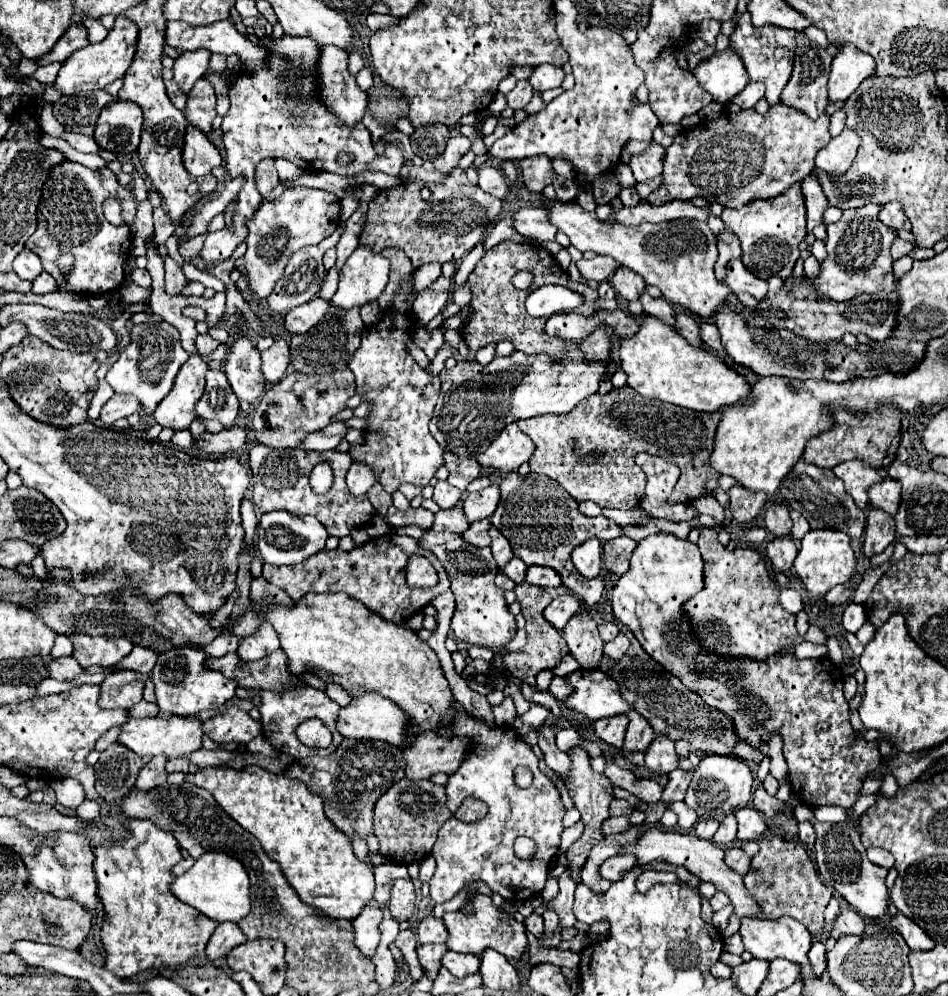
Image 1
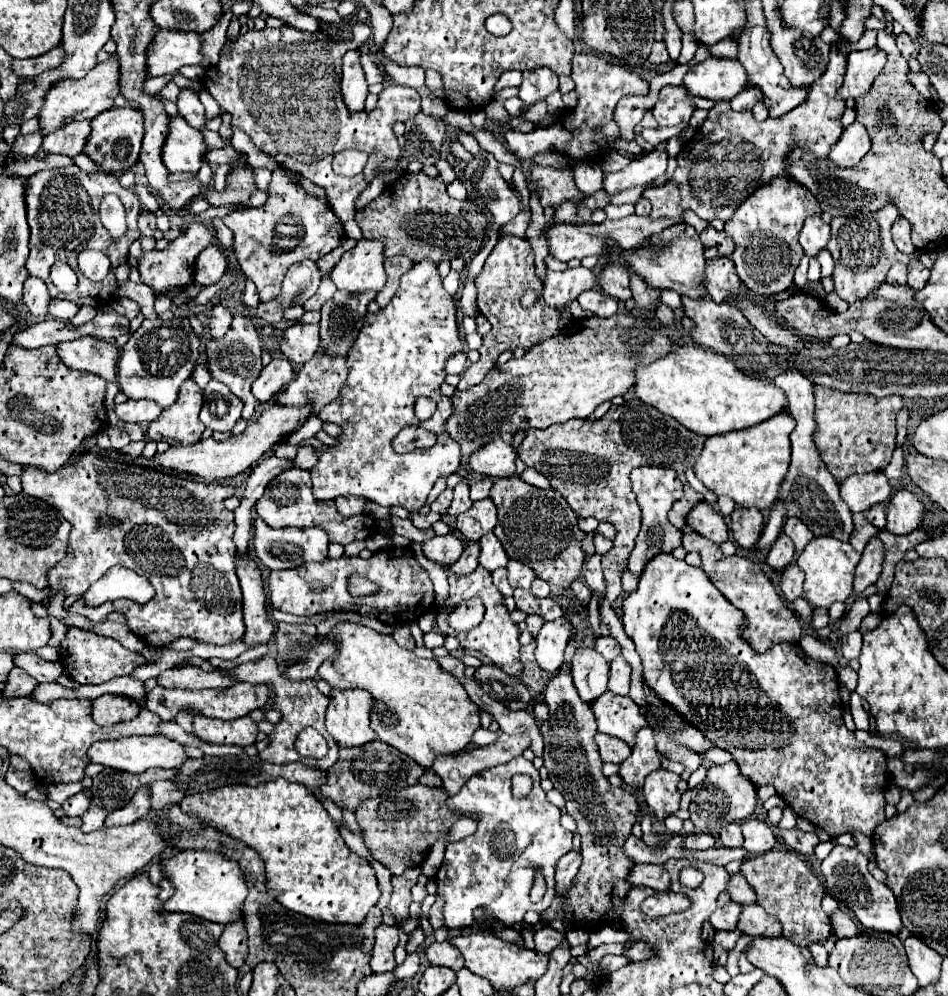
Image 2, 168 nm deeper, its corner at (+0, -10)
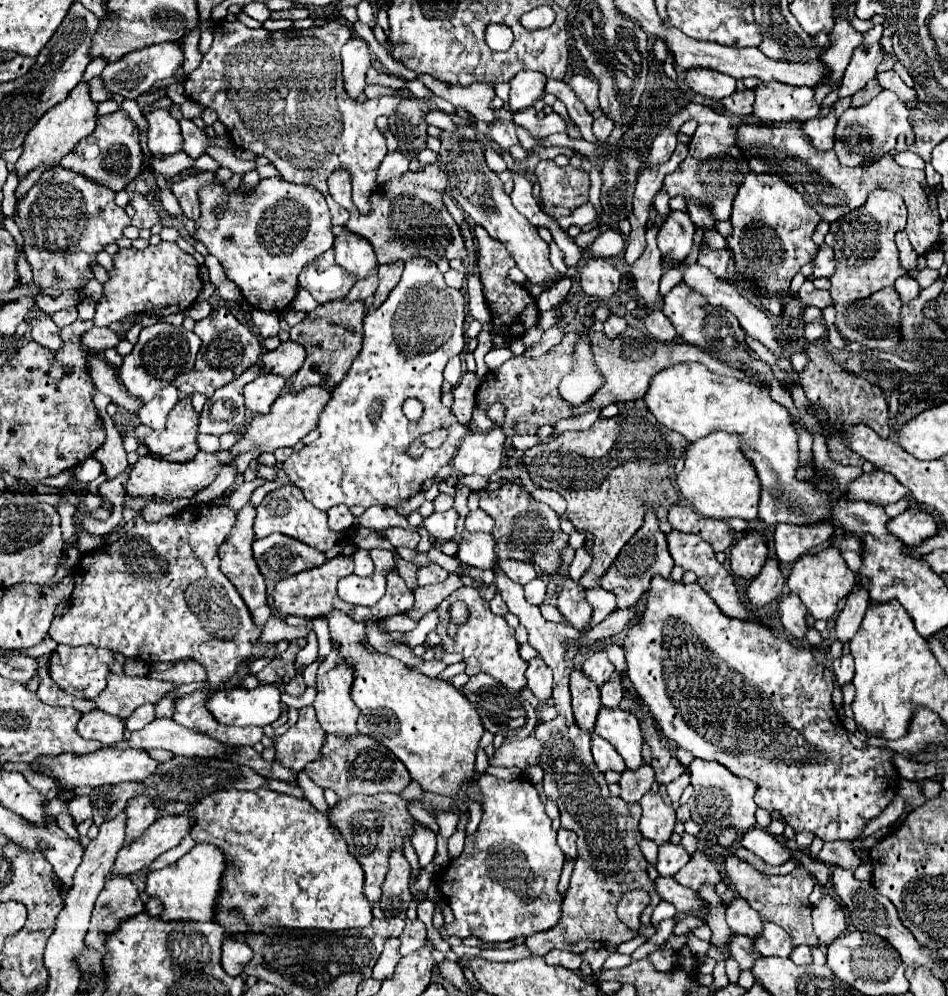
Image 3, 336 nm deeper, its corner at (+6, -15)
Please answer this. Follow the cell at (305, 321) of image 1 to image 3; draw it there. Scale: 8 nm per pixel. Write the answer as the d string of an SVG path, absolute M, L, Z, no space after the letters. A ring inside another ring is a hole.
M284 341L280 343L274 351L266 351L262 355L262 367L268 373L278 373L282 377L292 377L304 363L306 351L300 343L294 341Z

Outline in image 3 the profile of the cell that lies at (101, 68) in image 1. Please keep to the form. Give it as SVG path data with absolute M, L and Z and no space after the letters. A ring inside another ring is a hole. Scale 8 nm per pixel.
M82 81L78 87L74 87L74 91L70 91L70 95L64 99L62 105L46 111L46 115L38 119L32 131L28 131L26 141L24 141L24 151L20 159L16 161L18 177L26 177L40 163L58 165L60 159L68 155L82 137L94 131L94 127L96 127L96 103L90 97L90 87Z

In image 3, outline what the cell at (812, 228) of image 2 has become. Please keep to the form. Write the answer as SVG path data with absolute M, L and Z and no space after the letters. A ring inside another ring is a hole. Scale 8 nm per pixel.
M820 245L818 255L812 259L812 263L814 263L814 271L812 271L814 277L832 277L834 269L836 269L834 251L830 251L828 245Z

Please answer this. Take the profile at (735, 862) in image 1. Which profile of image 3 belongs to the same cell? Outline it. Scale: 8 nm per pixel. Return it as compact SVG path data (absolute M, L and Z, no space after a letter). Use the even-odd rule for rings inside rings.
M736 897L734 903L730 903L730 907L726 909L726 921L734 933L748 935L750 939L754 939L762 931L760 915L742 897Z

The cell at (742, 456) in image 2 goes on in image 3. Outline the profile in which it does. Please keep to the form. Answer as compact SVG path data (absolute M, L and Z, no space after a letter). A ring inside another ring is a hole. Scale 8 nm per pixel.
M710 433L696 443L692 443L686 451L686 465L680 475L676 475L676 483L680 495L696 509L696 513L712 519L756 519L760 489L758 473L754 465L742 455L742 445L736 435L730 433Z

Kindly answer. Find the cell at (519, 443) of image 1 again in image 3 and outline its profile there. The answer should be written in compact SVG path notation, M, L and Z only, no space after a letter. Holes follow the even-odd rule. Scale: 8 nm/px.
M494 429L486 435L482 433L470 433L460 443L452 467L458 475L484 475L490 477L502 467L502 455L504 455L504 435L500 429Z

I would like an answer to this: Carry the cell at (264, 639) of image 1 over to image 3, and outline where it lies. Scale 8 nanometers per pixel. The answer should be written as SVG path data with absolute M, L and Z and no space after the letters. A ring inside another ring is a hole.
M246 505L244 509L238 511L238 521L230 533L230 539L226 539L222 549L220 549L220 561L222 561L222 573L232 581L232 585L236 587L240 597L244 599L256 627L264 627L268 617L270 617L270 607L266 603L266 581L260 575L260 571L254 563L254 557L252 557L252 541L254 541L252 523L254 523L254 517L256 517L256 511L250 505Z

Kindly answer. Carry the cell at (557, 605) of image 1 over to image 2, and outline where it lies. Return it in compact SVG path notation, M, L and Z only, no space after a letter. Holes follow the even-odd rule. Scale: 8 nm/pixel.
M568 616L558 618L556 622L546 622L536 636L536 662L544 672L558 672L564 664L564 648L570 638L570 620Z

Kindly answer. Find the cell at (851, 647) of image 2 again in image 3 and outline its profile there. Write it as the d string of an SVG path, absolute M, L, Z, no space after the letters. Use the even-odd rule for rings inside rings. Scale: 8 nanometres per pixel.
M848 653L848 655L842 655L842 657L834 659L832 661L832 671L834 671L836 681L838 681L840 687L844 683L850 683L852 677L854 677L854 659L852 659L852 655Z

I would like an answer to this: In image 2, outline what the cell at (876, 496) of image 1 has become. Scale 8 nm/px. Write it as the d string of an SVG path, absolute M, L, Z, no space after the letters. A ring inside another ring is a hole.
M898 490L896 494L892 494L888 502L886 530L892 534L910 534L922 526L924 514L926 514L926 508L916 498L916 494L908 490Z

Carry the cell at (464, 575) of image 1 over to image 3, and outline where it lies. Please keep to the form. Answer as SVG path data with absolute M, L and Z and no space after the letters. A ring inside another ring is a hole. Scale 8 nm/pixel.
M460 587L458 591L454 591L448 599L444 599L438 607L438 635L442 639L442 647L446 651L454 651L454 653L462 653L464 661L466 661L466 673L468 675L476 675L476 673L488 673L492 675L496 681L500 681L502 685L520 691L526 685L526 677L524 671L528 667L526 661L520 659L518 655L518 641L514 639L514 629L508 627L504 617L498 617L490 611L490 603L480 595L478 589L474 587ZM454 601L464 601L470 607L470 619L458 629L456 637L450 637L446 633L446 623L448 623L448 607Z

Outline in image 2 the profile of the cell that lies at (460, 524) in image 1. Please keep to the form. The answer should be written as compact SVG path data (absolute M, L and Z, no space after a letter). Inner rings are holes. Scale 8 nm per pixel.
M454 534L434 536L428 542L424 542L422 546L424 546L424 556L428 560L444 564L444 566L452 566L464 550L462 542L458 542L458 538L454 538Z

